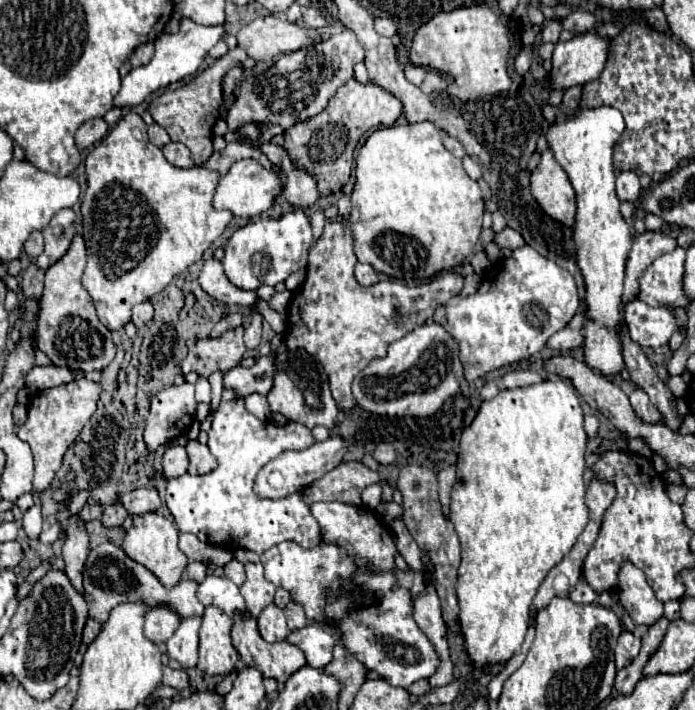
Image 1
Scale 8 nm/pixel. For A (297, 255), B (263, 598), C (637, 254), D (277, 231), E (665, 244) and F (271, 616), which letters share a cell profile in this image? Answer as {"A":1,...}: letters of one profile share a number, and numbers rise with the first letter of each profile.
{"A":1,"B":2,"C":3,"D":1,"E":3,"F":4}

